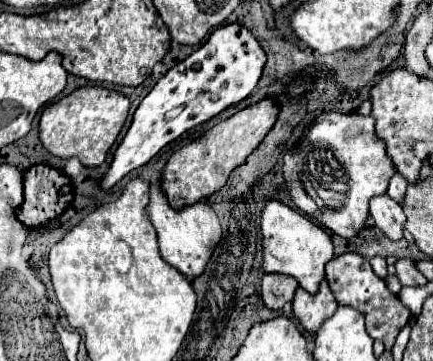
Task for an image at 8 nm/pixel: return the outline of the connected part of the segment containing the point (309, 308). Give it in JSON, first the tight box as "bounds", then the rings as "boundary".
{"bounds":[293,279,337,331],"boundary":[[[327,279],[321,281],[317,293],[307,293],[299,287],[293,297],[293,315],[307,331],[317,331],[323,319],[327,319],[327,315],[333,315],[335,307],[337,301],[327,285]]]}

